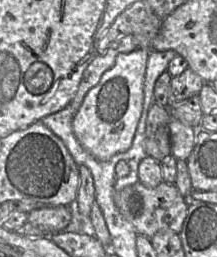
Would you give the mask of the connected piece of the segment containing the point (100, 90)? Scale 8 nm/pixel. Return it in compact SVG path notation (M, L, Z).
M137 49L119 54L114 65L106 71L96 86L85 95L72 121L73 132L82 146L95 158L109 160L112 156L127 151L133 142L144 105L144 80L150 50Z

